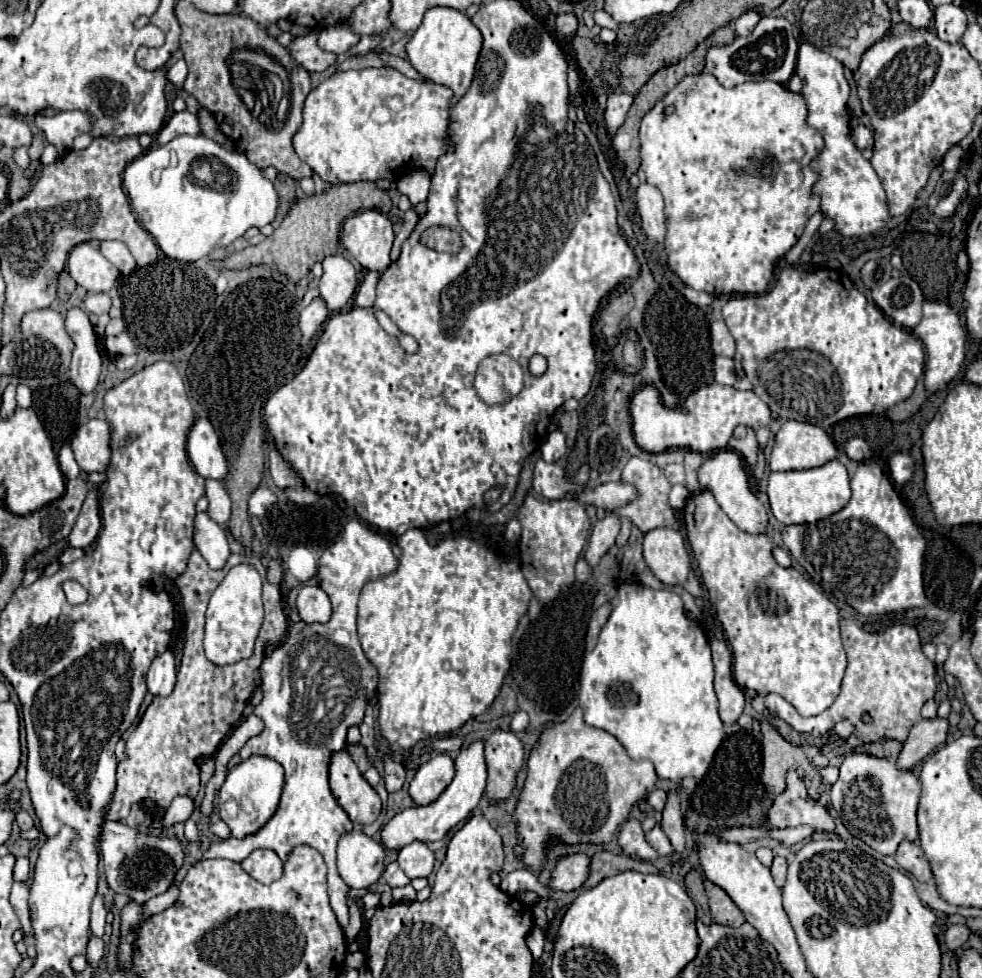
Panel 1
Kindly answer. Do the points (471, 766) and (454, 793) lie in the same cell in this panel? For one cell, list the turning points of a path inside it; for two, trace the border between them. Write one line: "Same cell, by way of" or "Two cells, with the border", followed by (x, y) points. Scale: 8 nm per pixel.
Same cell, by way of (462, 782)

